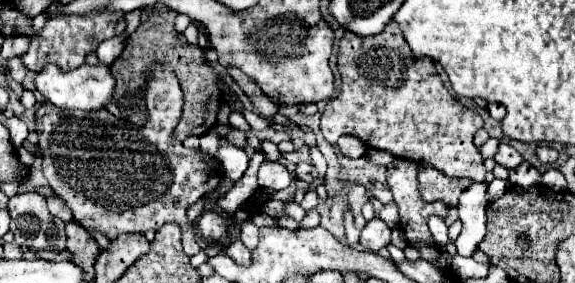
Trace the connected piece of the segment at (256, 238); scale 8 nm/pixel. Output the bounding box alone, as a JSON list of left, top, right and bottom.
[240,221,260,251]

